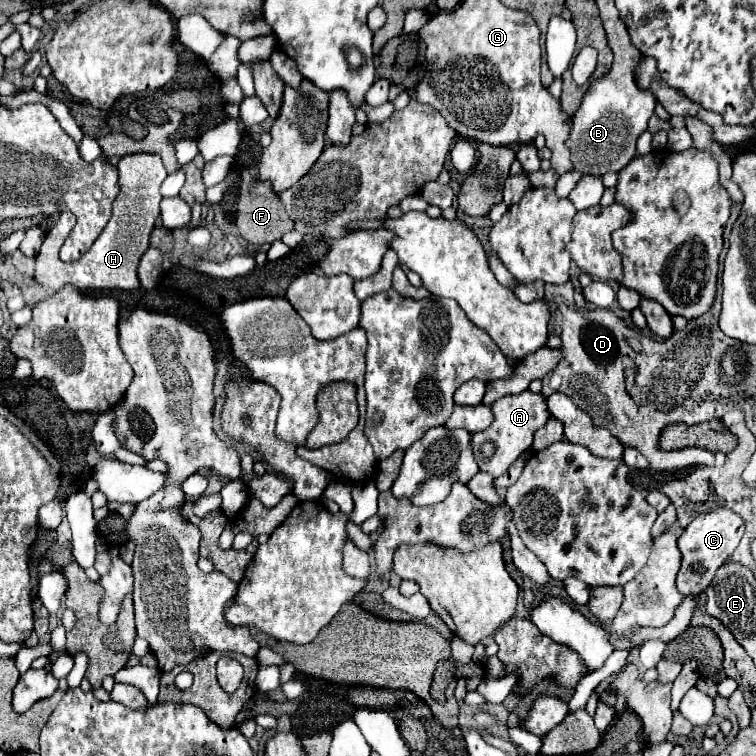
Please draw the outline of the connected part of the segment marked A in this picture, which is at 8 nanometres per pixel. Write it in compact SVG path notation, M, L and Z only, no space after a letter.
M522 391L518 395L508 395L492 403L494 411L494 423L472 435L472 449L474 457L478 461L480 471L490 473L494 479L500 477L524 451L532 447L534 433L552 417L548 407L546 407L546 397L542 393L532 393L532 391Z

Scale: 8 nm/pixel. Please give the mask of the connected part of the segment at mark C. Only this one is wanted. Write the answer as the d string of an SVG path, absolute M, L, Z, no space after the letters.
M718 507L710 513L698 515L678 537L678 547L682 549L682 567L676 577L676 589L682 595L700 595L712 583L714 573L730 561L734 549L738 547L744 533L744 521L740 515L726 507Z

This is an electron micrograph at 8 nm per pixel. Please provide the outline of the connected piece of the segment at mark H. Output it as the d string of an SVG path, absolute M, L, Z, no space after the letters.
M134 153L134 155L124 155L120 159L120 163L118 163L118 177L120 177L120 195L112 203L112 219L108 221L106 229L94 241L94 247L90 247L80 259L70 261L70 263L60 259L60 247L64 245L65 239L76 224L76 218L70 211L61 213L60 221L46 233L42 249L40 249L40 253L36 255L36 261L34 261L34 281L36 281L38 289L42 289L44 293L52 295L60 287L64 287L66 283L72 283L72 285L76 285L80 289L124 289L124 291L132 291L132 289L140 287L138 277L136 277L136 267L138 267L140 255L148 249L150 231L154 229L154 221L156 221L156 217L160 213L160 201L162 201L160 185L166 179L166 169L162 165L160 155Z

